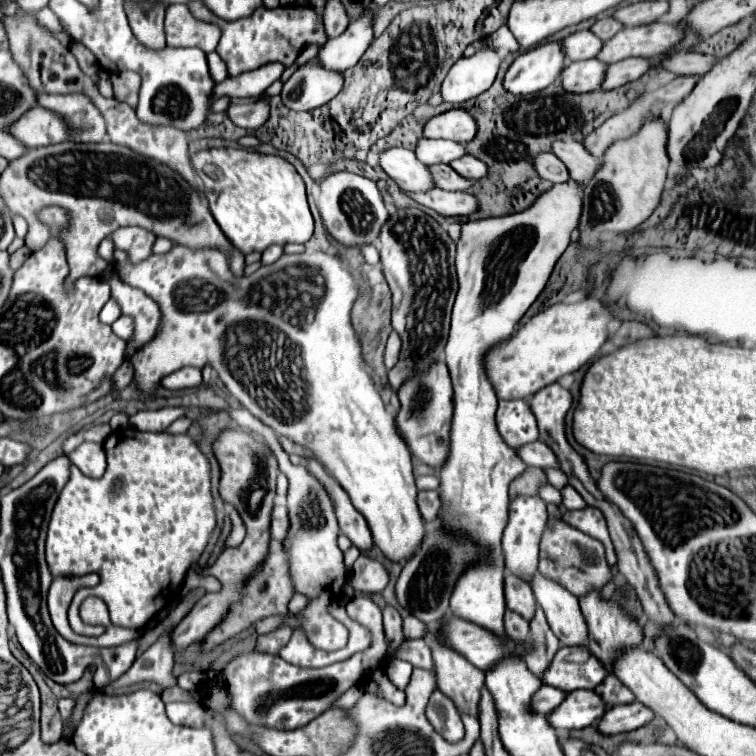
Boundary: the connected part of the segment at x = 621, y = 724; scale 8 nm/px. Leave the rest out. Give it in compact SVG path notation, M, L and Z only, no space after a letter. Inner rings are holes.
M640 702L632 704L622 704L622 706L612 706L604 712L604 716L598 720L596 730L600 734L620 734L620 732L630 732L654 718L654 712Z

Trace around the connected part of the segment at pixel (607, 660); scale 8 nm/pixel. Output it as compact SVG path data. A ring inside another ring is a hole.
M590 592L588 596L580 598L580 608L582 608L582 614L588 622L588 630L590 630L590 640L588 640L588 650L592 652L592 656L596 656L602 666L608 670L608 674L612 674L612 662L616 660L616 656L620 652L624 652L626 648L638 648L642 644L642 626L628 618L614 600L600 600L600 594L598 592Z

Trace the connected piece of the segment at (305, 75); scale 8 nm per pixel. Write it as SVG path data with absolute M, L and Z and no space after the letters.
M314 56L284 82L280 96L290 110L314 110L330 102L342 86L342 72L324 68L318 56Z

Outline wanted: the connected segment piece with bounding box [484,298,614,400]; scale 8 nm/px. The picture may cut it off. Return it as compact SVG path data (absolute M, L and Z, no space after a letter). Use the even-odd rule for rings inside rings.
M594 298L576 304L552 304L520 326L514 336L488 350L484 370L492 382L496 396L502 400L530 398L540 388L556 382L564 374L572 374L588 364L608 340L608 324L614 320L610 310Z

